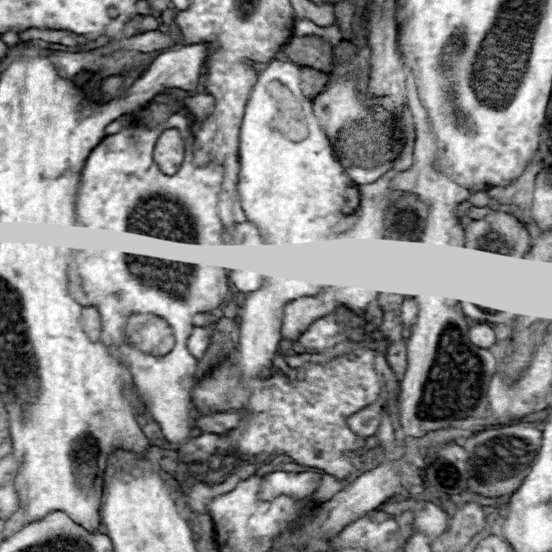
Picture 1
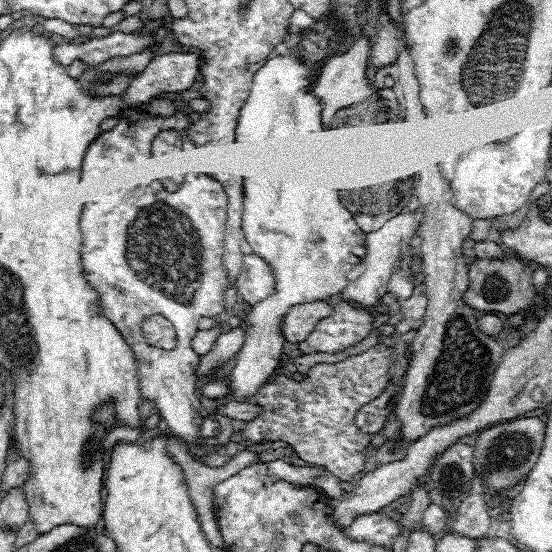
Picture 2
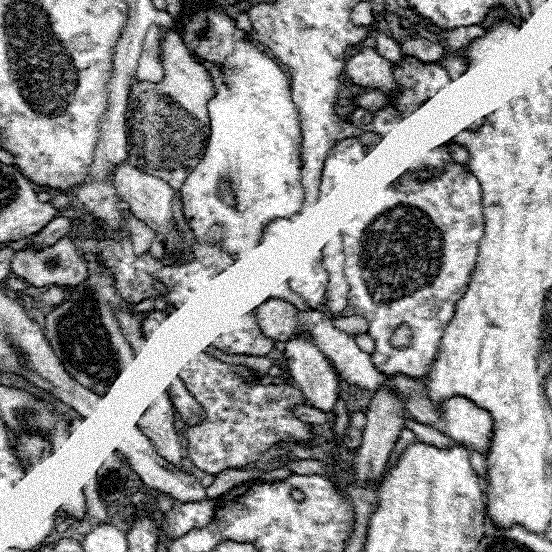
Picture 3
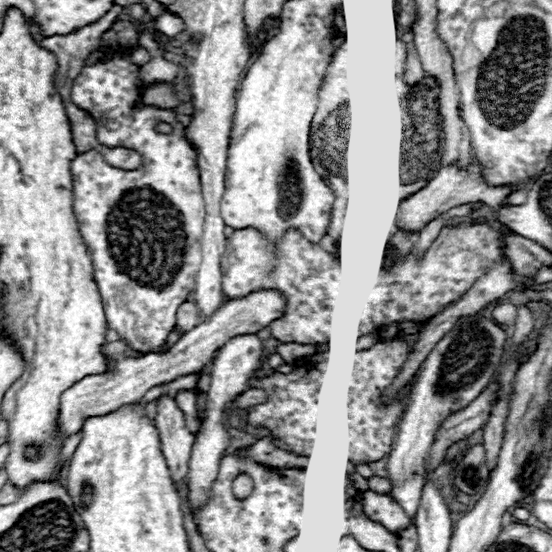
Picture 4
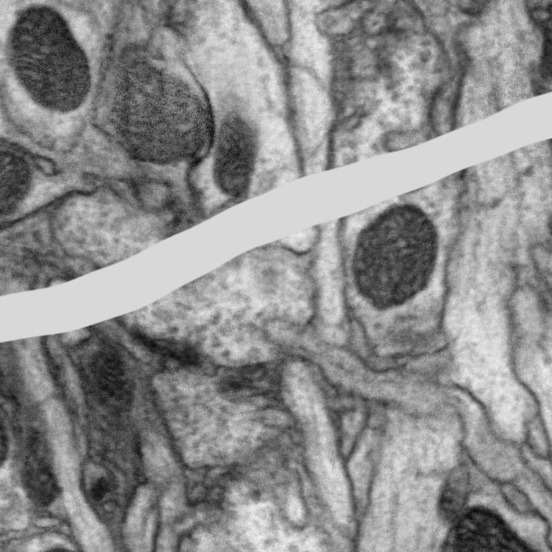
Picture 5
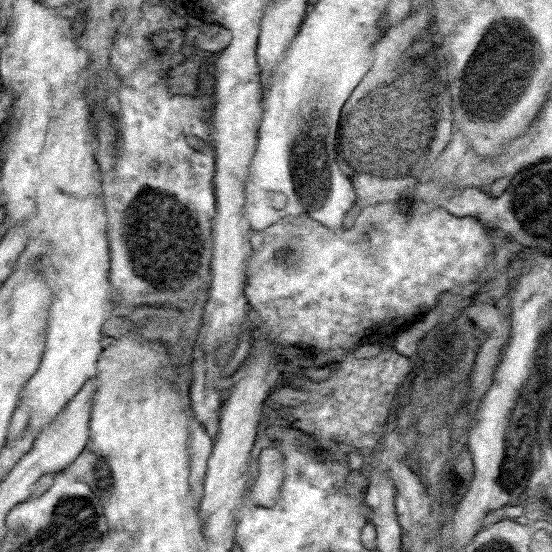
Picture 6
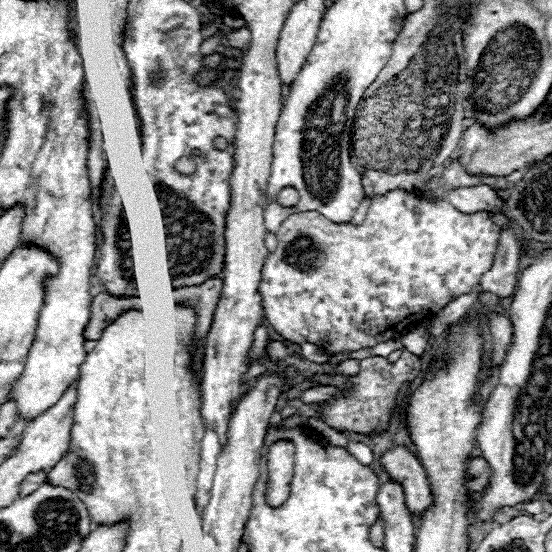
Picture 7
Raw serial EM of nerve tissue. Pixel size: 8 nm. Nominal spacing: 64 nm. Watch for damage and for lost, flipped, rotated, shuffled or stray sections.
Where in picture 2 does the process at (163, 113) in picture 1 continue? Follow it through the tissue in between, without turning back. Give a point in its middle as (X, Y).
(166, 107)

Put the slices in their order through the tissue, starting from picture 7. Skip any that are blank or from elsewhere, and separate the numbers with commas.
7, 6, 5, 4, 3, 2, 1

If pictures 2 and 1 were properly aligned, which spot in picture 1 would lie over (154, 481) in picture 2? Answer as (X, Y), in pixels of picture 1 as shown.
(151, 492)

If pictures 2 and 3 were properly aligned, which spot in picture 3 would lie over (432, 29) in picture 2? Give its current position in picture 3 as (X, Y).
(102, 31)

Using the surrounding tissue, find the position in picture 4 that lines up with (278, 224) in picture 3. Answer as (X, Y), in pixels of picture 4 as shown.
(241, 237)

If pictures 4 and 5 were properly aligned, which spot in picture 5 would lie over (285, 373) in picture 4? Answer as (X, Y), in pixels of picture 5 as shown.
(257, 394)

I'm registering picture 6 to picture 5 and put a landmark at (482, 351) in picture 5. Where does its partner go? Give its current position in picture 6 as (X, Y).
(72, 343)

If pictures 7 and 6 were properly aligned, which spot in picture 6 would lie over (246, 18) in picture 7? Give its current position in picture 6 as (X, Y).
(225, 22)

